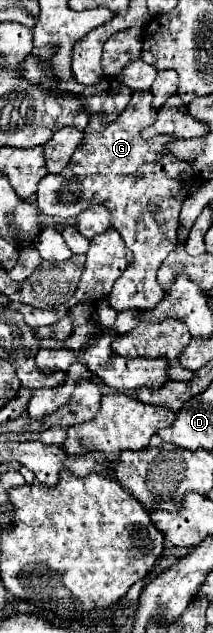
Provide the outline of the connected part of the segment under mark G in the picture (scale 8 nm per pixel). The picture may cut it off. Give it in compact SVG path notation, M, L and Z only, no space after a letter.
M135 92L131 96L131 102L127 104L127 108L109 126L103 126L97 116L91 118L85 128L85 140L79 148L75 148L71 162L65 166L65 170L61 174L47 174L43 178L43 182L39 182L39 190L37 190L37 208L45 216L75 218L87 206L93 206L93 204L101 204L111 212L111 228L115 228L121 234L127 248L133 250L133 254L135 254L135 262L129 264L129 268L115 282L115 286L109 294L111 306L119 312L129 310L129 308L131 310L155 308L161 302L161 298L165 296L165 290L157 282L157 270L161 268L163 260L169 256L169 252L177 244L179 210L193 186L191 164L163 154L163 148L175 138L159 135L149 139L148 142L141 138L141 130L151 126L155 122L155 118L157 118L157 112L151 106L149 92Z

